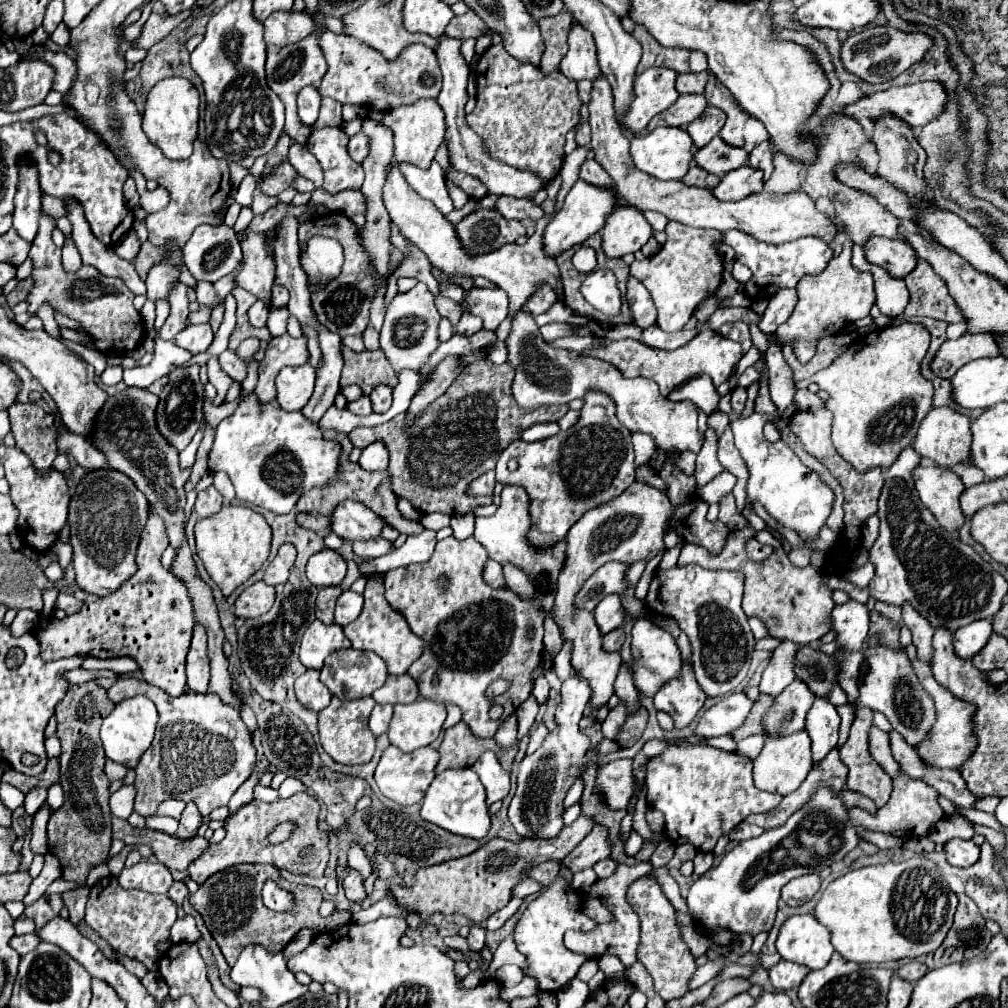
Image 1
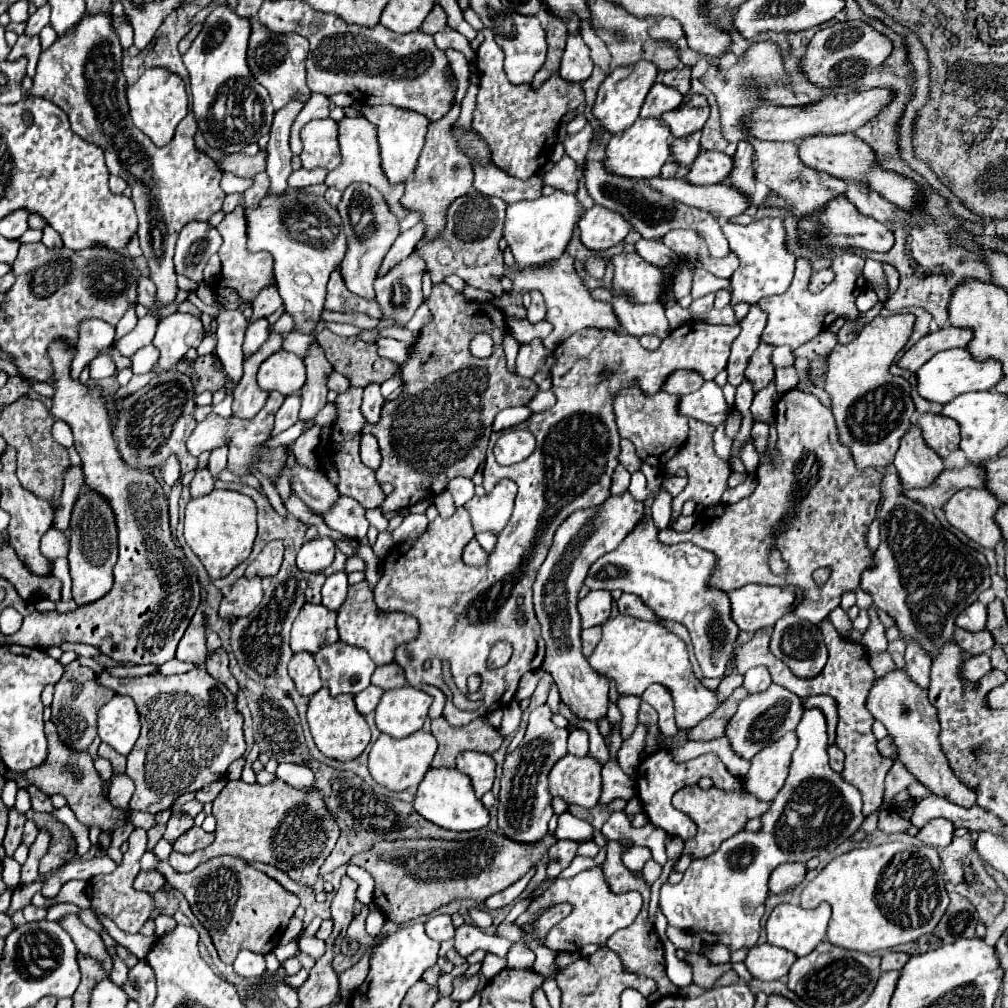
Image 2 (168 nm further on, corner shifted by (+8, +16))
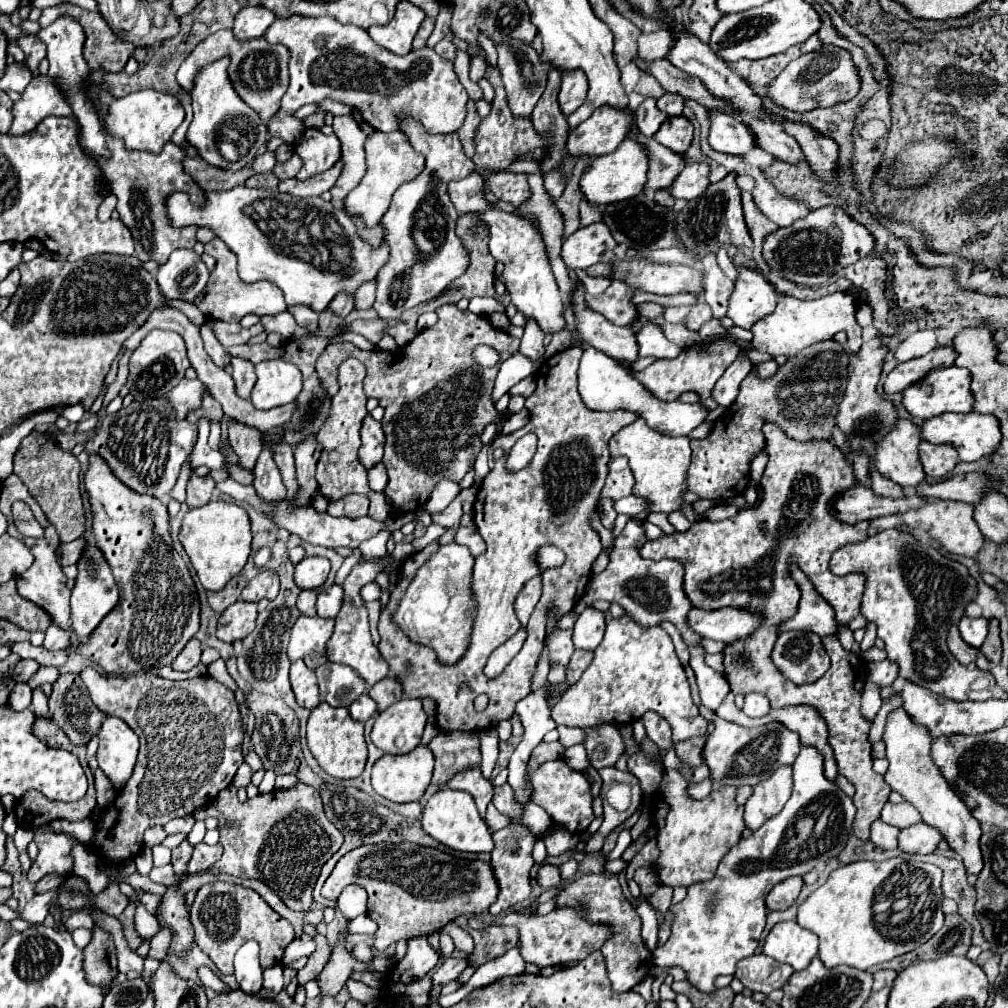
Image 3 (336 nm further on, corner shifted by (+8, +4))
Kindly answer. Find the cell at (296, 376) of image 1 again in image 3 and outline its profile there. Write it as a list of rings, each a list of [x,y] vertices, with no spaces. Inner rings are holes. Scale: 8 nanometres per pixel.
[[[267,360],[255,366],[257,384],[251,392],[255,408],[269,410],[293,402],[301,394],[301,372],[287,360]]]

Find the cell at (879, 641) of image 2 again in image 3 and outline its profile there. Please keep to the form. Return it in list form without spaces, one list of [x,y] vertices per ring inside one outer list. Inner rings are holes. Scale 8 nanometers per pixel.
[[[867,682],[865,692],[863,692],[863,700],[861,700],[861,714],[865,718],[873,720],[879,706],[881,706],[881,688],[875,686],[873,682]]]

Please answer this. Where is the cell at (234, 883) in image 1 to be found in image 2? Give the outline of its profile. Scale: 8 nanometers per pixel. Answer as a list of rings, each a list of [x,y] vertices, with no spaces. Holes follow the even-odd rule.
[[[235,856],[213,858],[205,864],[199,864],[189,874],[175,872],[167,862],[159,862],[155,870],[187,898],[193,914],[209,932],[219,958],[225,964],[231,964],[237,952],[243,948],[249,948],[257,954],[269,954],[275,950],[299,906],[299,898],[295,894],[287,892],[273,878],[247,866],[245,860]]]

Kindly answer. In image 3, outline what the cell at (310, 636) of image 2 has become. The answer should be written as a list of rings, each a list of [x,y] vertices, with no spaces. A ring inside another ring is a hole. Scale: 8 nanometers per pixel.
[[[299,616],[293,630],[291,630],[291,640],[289,640],[289,660],[303,660],[309,668],[317,668],[327,662],[327,642],[333,634],[335,620],[325,620],[325,618],[309,618],[309,616]]]

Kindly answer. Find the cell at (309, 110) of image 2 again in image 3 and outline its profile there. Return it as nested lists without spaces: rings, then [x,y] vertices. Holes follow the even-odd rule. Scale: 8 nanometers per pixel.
[[[293,154],[285,164],[279,164],[279,166],[275,166],[273,168],[273,172],[275,172],[275,176],[279,178],[279,180],[287,180],[287,178],[295,178],[297,176],[297,172],[301,170],[301,160],[299,160],[299,156],[297,154]]]

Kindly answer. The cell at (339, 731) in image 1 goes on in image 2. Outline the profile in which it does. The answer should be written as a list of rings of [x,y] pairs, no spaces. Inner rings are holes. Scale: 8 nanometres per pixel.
[[[321,688],[317,694],[311,696],[309,710],[307,710],[307,722],[309,722],[311,736],[313,736],[313,742],[319,748],[319,752],[327,758],[335,758],[341,762],[355,760],[357,756],[361,756],[371,738],[369,726],[365,722],[365,718],[357,712],[351,694],[331,696],[327,688]]]

